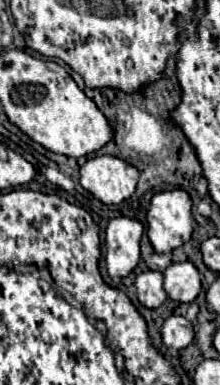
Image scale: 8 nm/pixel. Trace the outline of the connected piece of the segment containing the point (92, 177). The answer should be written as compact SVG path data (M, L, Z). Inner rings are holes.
M98 155L80 167L80 185L102 203L122 203L136 191L140 171L114 157Z

